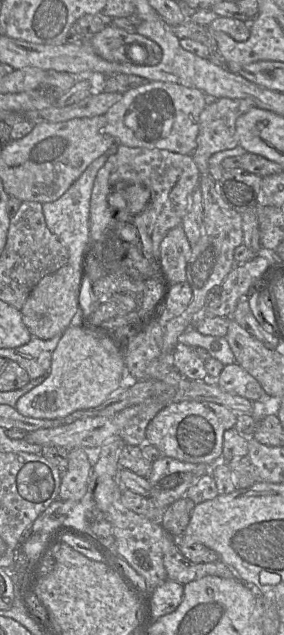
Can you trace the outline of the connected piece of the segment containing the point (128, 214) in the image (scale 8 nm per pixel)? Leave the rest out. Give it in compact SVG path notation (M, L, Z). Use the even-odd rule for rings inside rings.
M118 182L109 194L108 203L114 210L119 223L131 222L147 206L151 198L150 190L136 182Z

